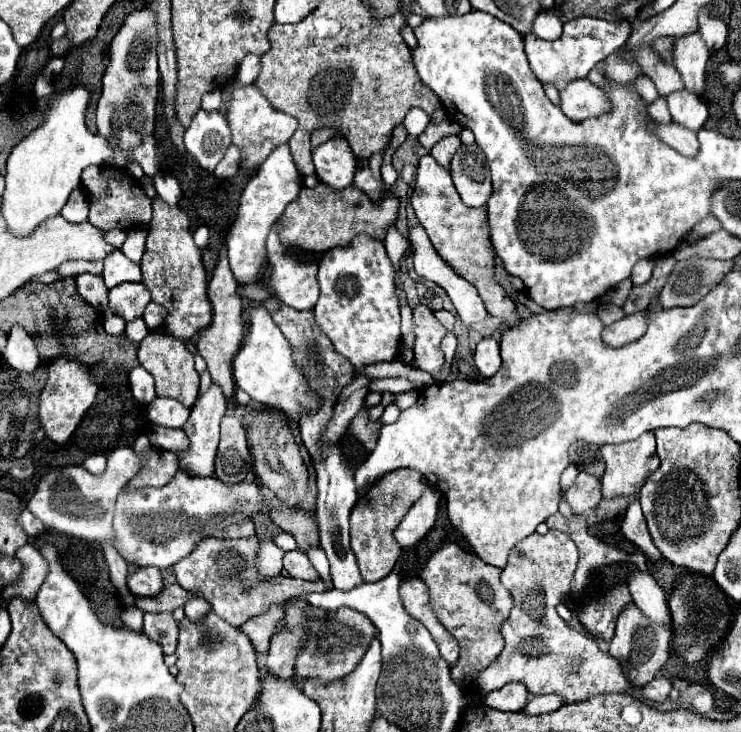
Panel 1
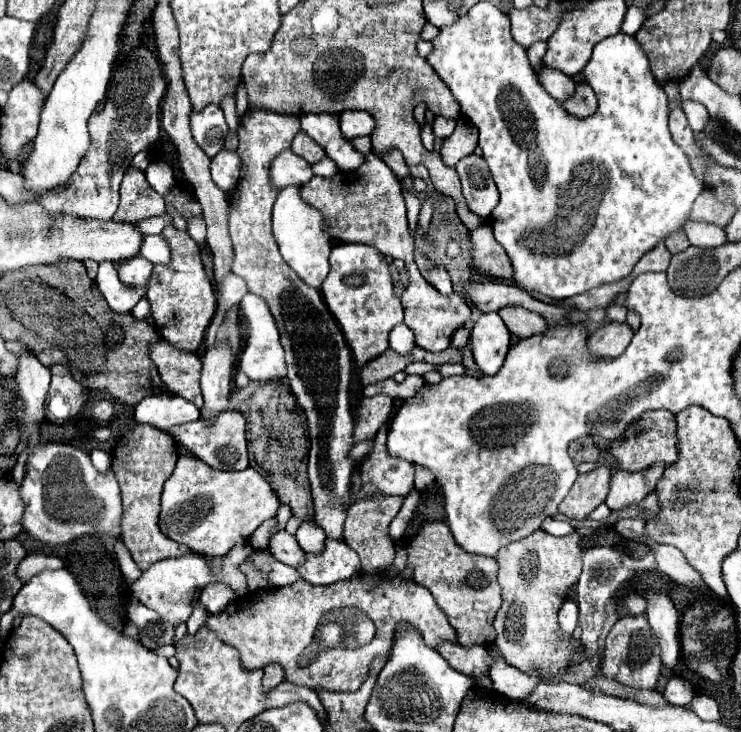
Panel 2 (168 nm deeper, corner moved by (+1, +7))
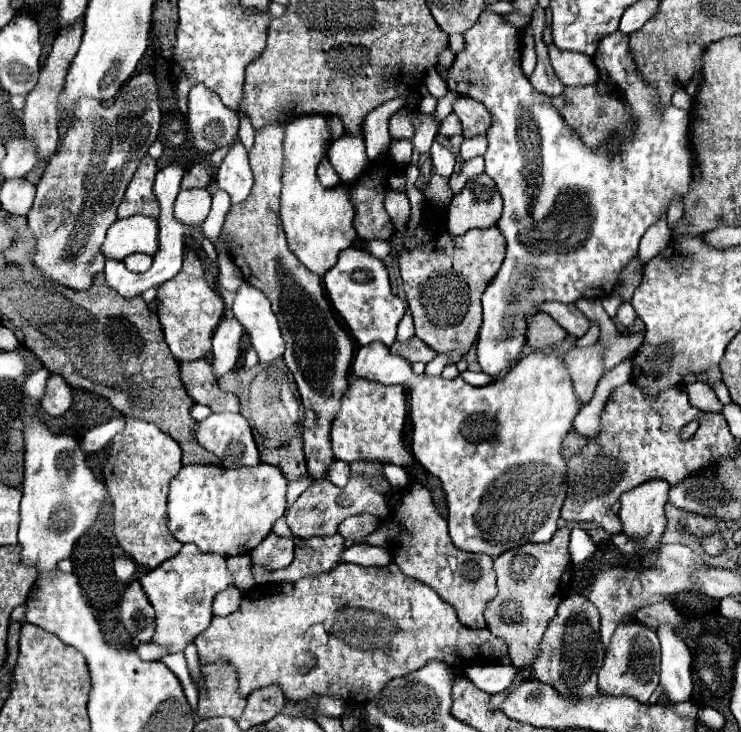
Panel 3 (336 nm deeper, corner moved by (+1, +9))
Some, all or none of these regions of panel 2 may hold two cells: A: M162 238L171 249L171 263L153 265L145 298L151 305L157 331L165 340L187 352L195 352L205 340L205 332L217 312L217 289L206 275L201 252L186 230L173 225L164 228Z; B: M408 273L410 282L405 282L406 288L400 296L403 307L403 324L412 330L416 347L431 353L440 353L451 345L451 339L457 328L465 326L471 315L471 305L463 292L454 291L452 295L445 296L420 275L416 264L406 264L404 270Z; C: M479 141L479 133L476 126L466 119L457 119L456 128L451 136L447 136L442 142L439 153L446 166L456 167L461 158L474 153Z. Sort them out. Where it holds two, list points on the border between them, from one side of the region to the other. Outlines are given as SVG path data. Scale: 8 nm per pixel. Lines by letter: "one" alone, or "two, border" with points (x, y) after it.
A: one
B: one
C: one

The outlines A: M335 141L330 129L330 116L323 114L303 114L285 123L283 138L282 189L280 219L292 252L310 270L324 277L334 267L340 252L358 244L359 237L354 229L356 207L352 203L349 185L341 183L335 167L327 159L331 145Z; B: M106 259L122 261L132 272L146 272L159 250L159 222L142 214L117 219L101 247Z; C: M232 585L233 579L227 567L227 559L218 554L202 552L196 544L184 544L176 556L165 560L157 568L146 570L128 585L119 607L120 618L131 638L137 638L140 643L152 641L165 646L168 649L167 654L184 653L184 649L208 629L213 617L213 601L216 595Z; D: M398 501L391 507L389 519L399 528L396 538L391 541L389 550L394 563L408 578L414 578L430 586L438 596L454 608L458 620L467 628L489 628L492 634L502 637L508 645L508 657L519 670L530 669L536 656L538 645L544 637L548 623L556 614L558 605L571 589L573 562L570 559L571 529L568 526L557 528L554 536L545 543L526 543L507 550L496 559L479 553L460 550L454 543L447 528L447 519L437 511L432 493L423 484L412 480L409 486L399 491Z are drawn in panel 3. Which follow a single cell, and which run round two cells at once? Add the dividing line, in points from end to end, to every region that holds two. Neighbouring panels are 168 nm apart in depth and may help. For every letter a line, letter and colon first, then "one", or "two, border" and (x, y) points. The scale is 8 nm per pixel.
A: two, border (326, 159), (316, 168), (318, 179), (326, 187), (333, 187), (340, 183)
B: two, border (152, 255), (134, 252), (130, 253), (123, 261)
C: two, border (138, 578), (141, 588), (154, 610), (155, 628), (151, 635), (151, 640)
D: two, border (493, 559), (492, 567), (496, 577), (497, 591), (483, 609), (486, 626)

